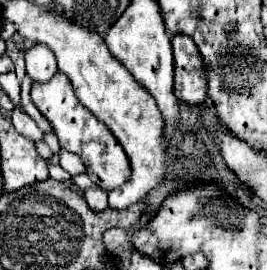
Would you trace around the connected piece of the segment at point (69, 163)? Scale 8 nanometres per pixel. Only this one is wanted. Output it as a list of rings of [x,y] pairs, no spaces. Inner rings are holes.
[[[61,149],[58,154],[60,157],[61,167],[71,176],[86,173],[86,166],[77,155],[70,153],[65,149]]]

